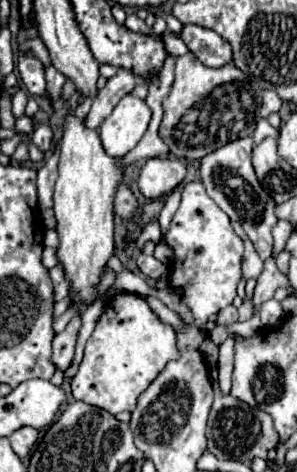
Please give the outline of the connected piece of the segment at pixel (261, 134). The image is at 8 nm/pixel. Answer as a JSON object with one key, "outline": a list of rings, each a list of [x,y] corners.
{"outline":[[[260,119],[258,121],[258,127],[256,127],[256,131],[254,131],[254,143],[260,143],[262,139],[266,139],[266,137],[276,137],[278,135],[278,131],[266,121],[266,119]]]}

